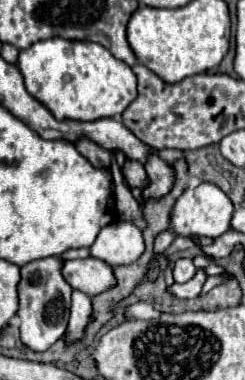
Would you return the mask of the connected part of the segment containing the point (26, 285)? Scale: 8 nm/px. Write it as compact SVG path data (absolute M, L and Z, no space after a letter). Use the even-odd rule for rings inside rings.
M48 256L44 260L28 262L20 268L20 308L18 316L22 320L20 324L20 336L24 346L28 346L34 352L48 350L56 340L60 340L66 332L68 316L70 316L70 294L72 286L68 286L66 278L62 276L62 258Z

